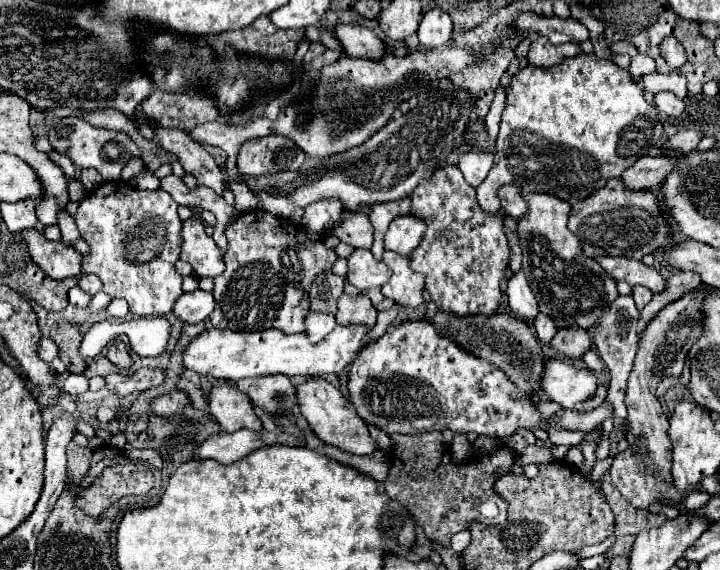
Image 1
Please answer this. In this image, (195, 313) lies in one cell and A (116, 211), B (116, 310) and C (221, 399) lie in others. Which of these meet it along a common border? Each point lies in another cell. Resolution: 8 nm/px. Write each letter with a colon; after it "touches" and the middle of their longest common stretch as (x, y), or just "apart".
A: touches (175, 301)
B: apart
C: apart

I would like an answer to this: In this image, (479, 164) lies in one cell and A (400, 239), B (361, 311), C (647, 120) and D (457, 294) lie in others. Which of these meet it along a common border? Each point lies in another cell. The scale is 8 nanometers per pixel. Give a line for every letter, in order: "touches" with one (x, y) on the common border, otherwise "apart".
A: apart
B: apart
C: touches (489, 169)
D: touches (464, 178)

